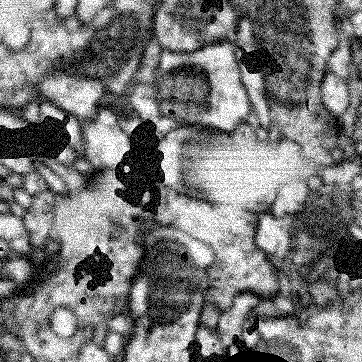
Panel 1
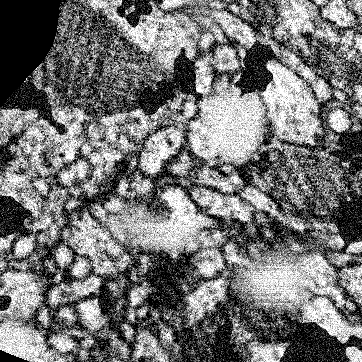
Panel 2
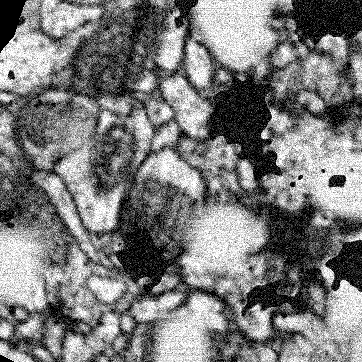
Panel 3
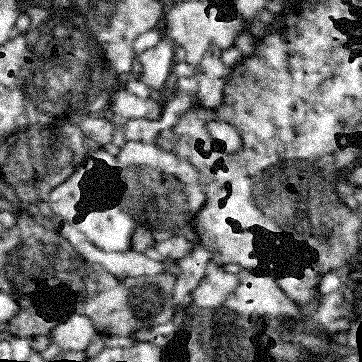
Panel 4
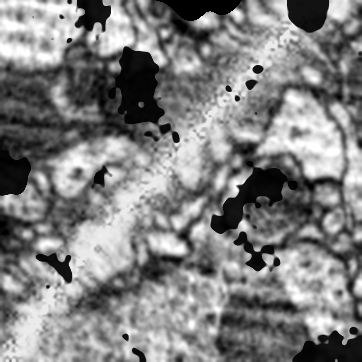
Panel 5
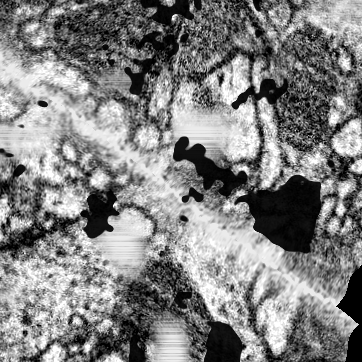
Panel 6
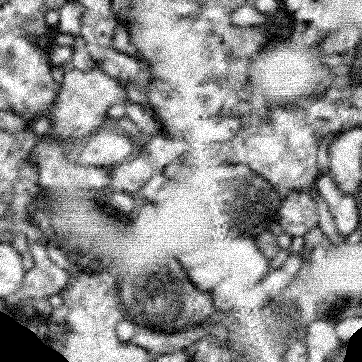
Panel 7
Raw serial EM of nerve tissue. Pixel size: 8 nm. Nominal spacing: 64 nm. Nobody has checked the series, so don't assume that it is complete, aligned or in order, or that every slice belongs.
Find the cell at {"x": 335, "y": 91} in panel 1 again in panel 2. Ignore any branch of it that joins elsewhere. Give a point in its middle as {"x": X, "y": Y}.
{"x": 335, "y": 11}

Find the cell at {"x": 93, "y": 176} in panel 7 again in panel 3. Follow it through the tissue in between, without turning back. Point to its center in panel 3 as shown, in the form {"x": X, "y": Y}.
{"x": 169, "y": 54}

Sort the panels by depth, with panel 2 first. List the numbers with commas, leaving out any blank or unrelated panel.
2, 5, 4, 6, 7, 3, 1

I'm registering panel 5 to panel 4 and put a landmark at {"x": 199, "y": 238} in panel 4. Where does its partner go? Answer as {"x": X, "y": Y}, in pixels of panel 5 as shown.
{"x": 321, "y": 240}

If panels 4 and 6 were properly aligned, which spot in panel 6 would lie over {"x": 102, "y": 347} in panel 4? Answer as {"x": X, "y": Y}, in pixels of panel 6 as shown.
{"x": 354, "y": 171}

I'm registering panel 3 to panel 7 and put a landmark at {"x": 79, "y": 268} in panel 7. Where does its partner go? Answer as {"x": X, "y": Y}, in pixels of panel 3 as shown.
{"x": 77, "y": 48}

